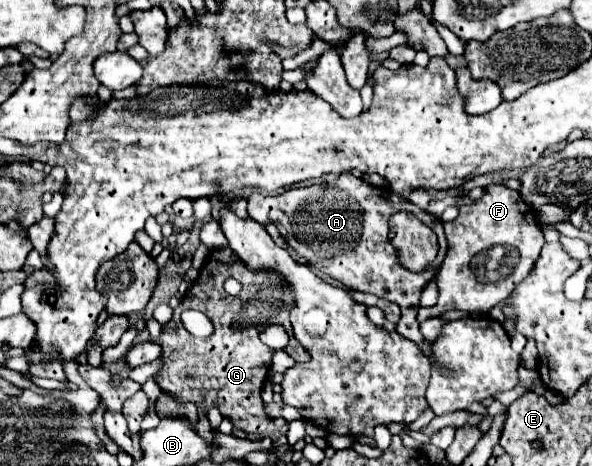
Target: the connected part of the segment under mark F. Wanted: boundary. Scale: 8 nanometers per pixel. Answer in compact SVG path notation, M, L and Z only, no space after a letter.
M485 186L485 194L473 206L461 206L459 216L445 224L445 236L449 250L435 274L439 302L433 308L418 310L420 324L445 310L489 312L507 300L519 280L531 272L545 244L537 212L523 202L519 190L507 186Z

